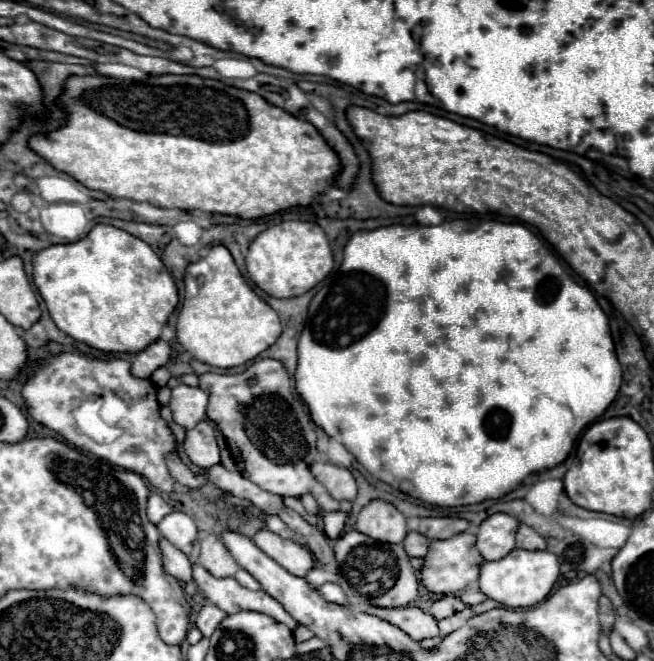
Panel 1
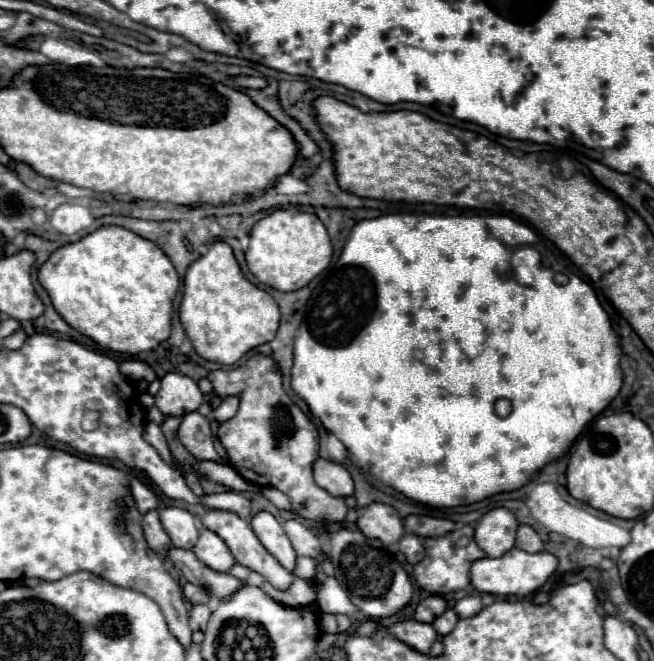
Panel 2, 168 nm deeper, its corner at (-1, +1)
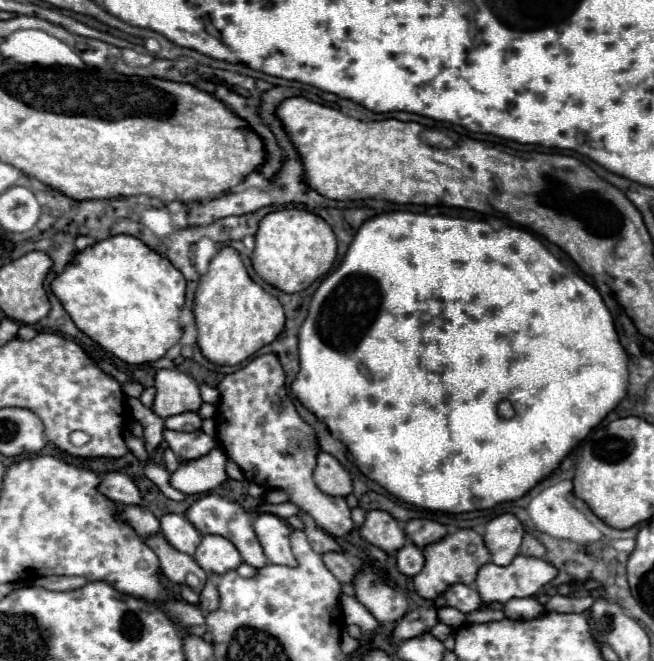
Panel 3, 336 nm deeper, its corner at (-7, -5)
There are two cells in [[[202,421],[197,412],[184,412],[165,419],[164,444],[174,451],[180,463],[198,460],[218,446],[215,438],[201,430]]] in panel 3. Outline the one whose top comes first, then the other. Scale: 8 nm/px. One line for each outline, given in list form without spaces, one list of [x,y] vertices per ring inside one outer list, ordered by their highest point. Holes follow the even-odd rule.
[[[184,412],[166,418],[164,421],[165,429],[183,432],[197,432],[201,430],[202,418],[197,412]]]
[[[165,429],[163,438],[164,444],[174,451],[180,463],[198,460],[218,446],[216,439],[202,430],[183,432]]]

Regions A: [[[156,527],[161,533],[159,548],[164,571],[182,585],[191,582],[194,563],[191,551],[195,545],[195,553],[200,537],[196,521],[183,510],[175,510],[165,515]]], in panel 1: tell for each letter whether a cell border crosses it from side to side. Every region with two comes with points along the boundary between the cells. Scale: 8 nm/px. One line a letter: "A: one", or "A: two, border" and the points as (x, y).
A: two, border (161, 536), (164, 536), (190, 557)

